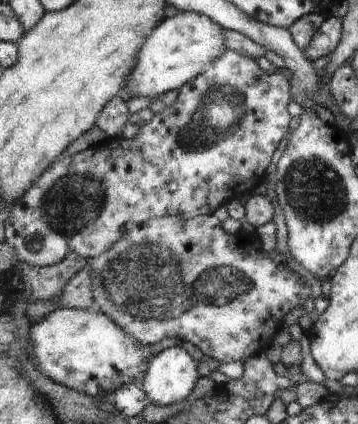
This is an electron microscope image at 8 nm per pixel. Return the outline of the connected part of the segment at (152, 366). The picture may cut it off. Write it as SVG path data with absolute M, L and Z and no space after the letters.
M182 346L154 355L140 383L149 403L170 406L186 400L200 377L195 362Z

